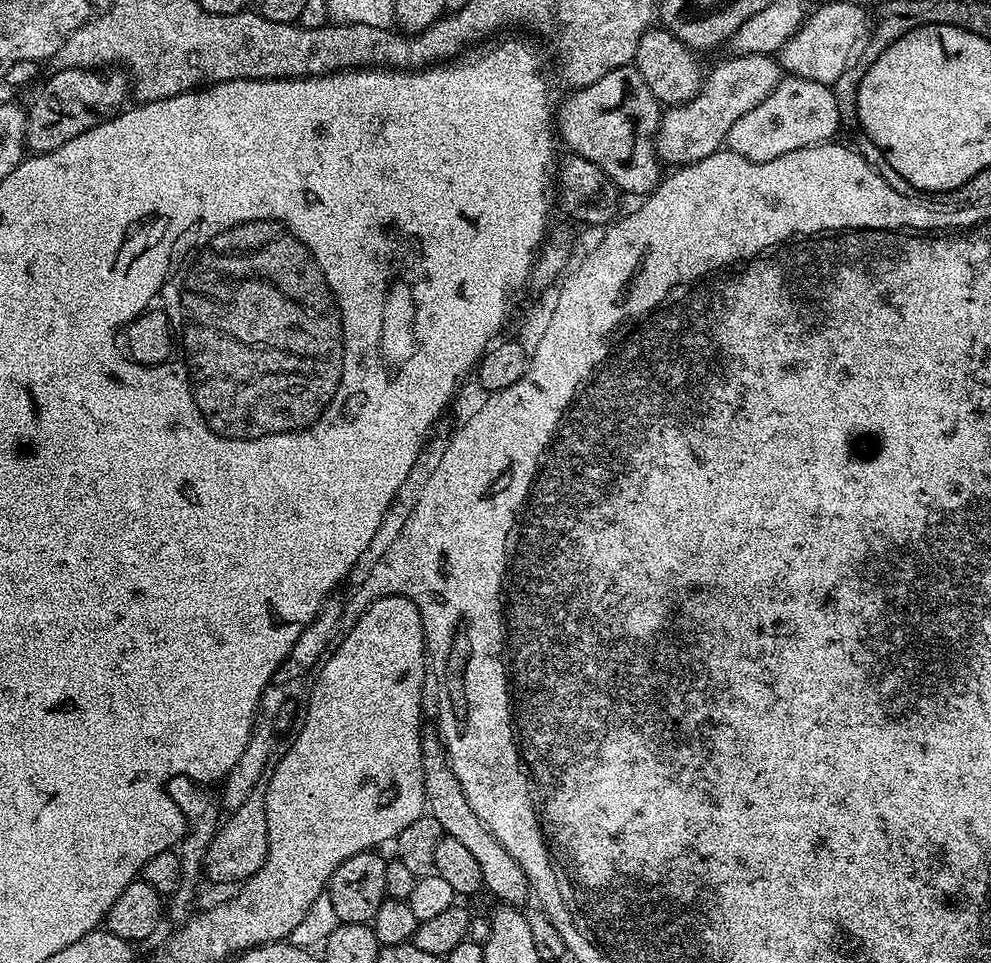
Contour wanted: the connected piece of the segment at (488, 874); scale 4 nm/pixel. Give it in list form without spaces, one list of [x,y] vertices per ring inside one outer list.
[[[425,731],[420,737],[422,746],[422,770],[424,771],[424,803],[427,811],[434,818],[438,818],[438,826],[446,836],[455,838],[456,841],[462,842],[466,846],[469,854],[476,859],[479,868],[482,870],[484,879],[484,888],[492,891],[497,901],[513,906],[523,905],[523,900],[530,896],[530,885],[522,866],[510,858],[510,850],[494,838],[494,834],[470,810],[470,802],[466,802],[466,794],[462,794],[462,786],[454,774],[452,764],[448,760],[448,753],[444,751],[444,742],[440,739],[435,731]]]

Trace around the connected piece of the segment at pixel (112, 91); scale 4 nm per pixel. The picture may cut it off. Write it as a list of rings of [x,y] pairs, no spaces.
[[[90,68],[56,70],[41,86],[40,93],[32,100],[32,105],[27,105],[28,121],[24,139],[27,151],[39,154],[58,150],[58,146],[66,146],[70,138],[78,138],[78,134],[90,130],[100,123],[102,118],[111,117],[121,107],[119,104],[130,96],[130,80],[123,74],[125,75],[120,70],[108,70],[101,74]]]

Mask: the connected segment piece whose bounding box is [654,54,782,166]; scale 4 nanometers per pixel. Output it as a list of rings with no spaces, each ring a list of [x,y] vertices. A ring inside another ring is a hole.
[[[750,54],[749,56],[732,56],[717,66],[713,72],[707,73],[706,79],[700,85],[699,92],[684,104],[669,107],[660,117],[660,129],[656,131],[656,155],[668,166],[683,166],[693,164],[710,154],[721,151],[722,145],[730,134],[730,126],[742,118],[742,114],[750,114],[758,102],[766,102],[766,98],[780,85],[782,69],[775,55]]]

